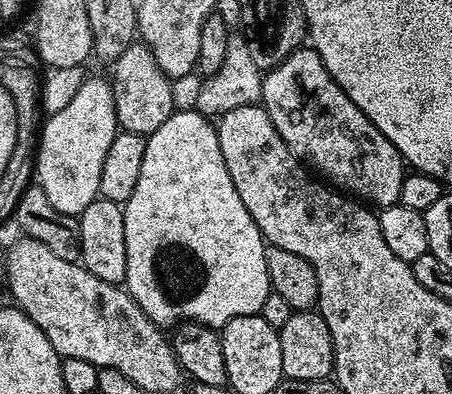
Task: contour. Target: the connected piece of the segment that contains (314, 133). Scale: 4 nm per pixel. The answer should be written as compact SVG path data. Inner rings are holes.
M310 45L299 47L293 53L289 53L289 57L281 61L281 65L272 67L264 74L261 106L269 113L273 129L281 133L281 141L289 145L291 152L308 168L316 172L319 170L318 174L334 184L340 192L356 200L366 201L379 209L391 207L399 202L405 174L403 154L395 148L393 141L389 141L389 137L385 137L385 133L381 133L381 129L377 129L377 125L373 125L373 121L369 121L369 117L365 117L365 113L361 113L361 109L357 109L357 105L353 105L345 89L341 89L341 85L333 81L329 69L325 69L314 47Z

